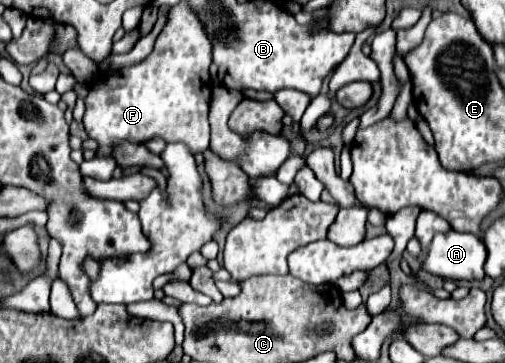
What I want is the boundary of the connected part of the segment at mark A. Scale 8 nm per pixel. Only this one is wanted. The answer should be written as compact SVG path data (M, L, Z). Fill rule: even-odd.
M449 229L447 233L435 233L435 237L427 247L425 257L421 257L419 263L425 273L431 273L435 277L453 279L453 281L459 281L459 279L481 281L485 277L485 271L483 271L485 257L487 257L485 245L473 233L459 233L455 229Z

